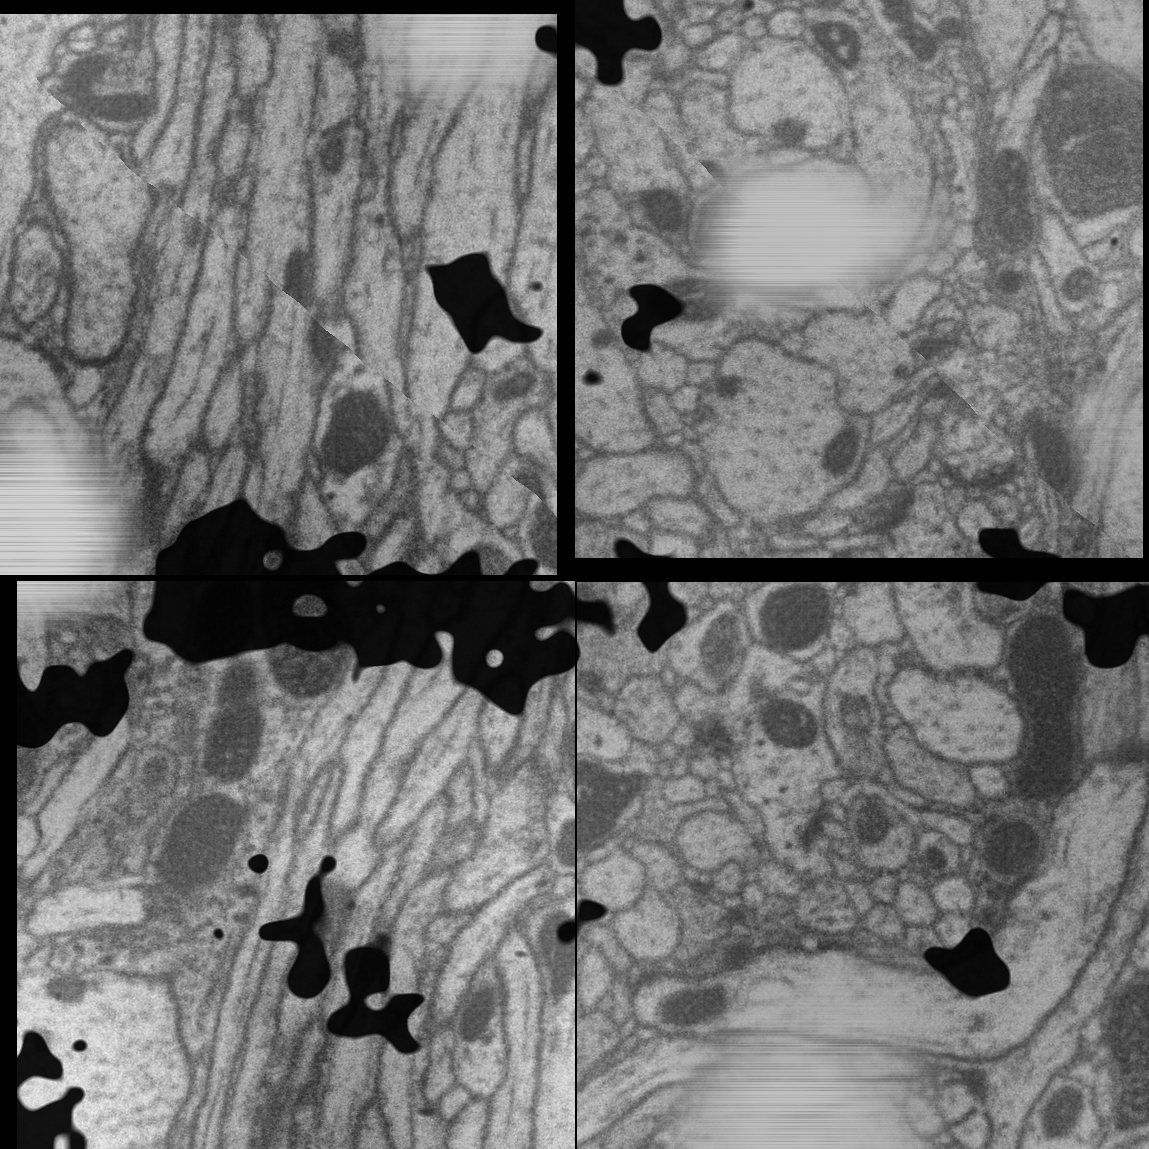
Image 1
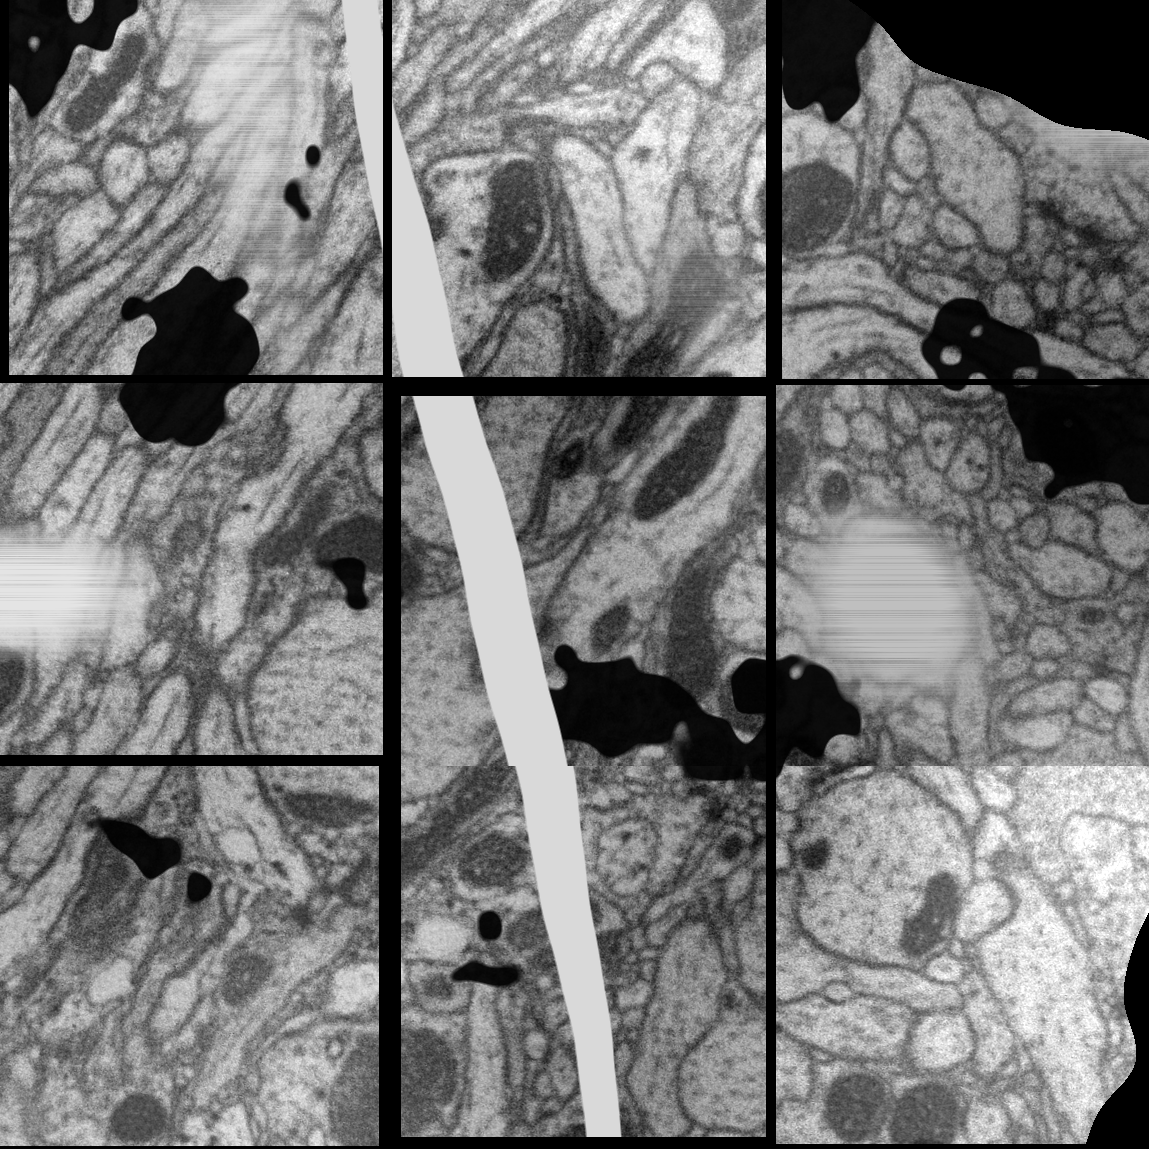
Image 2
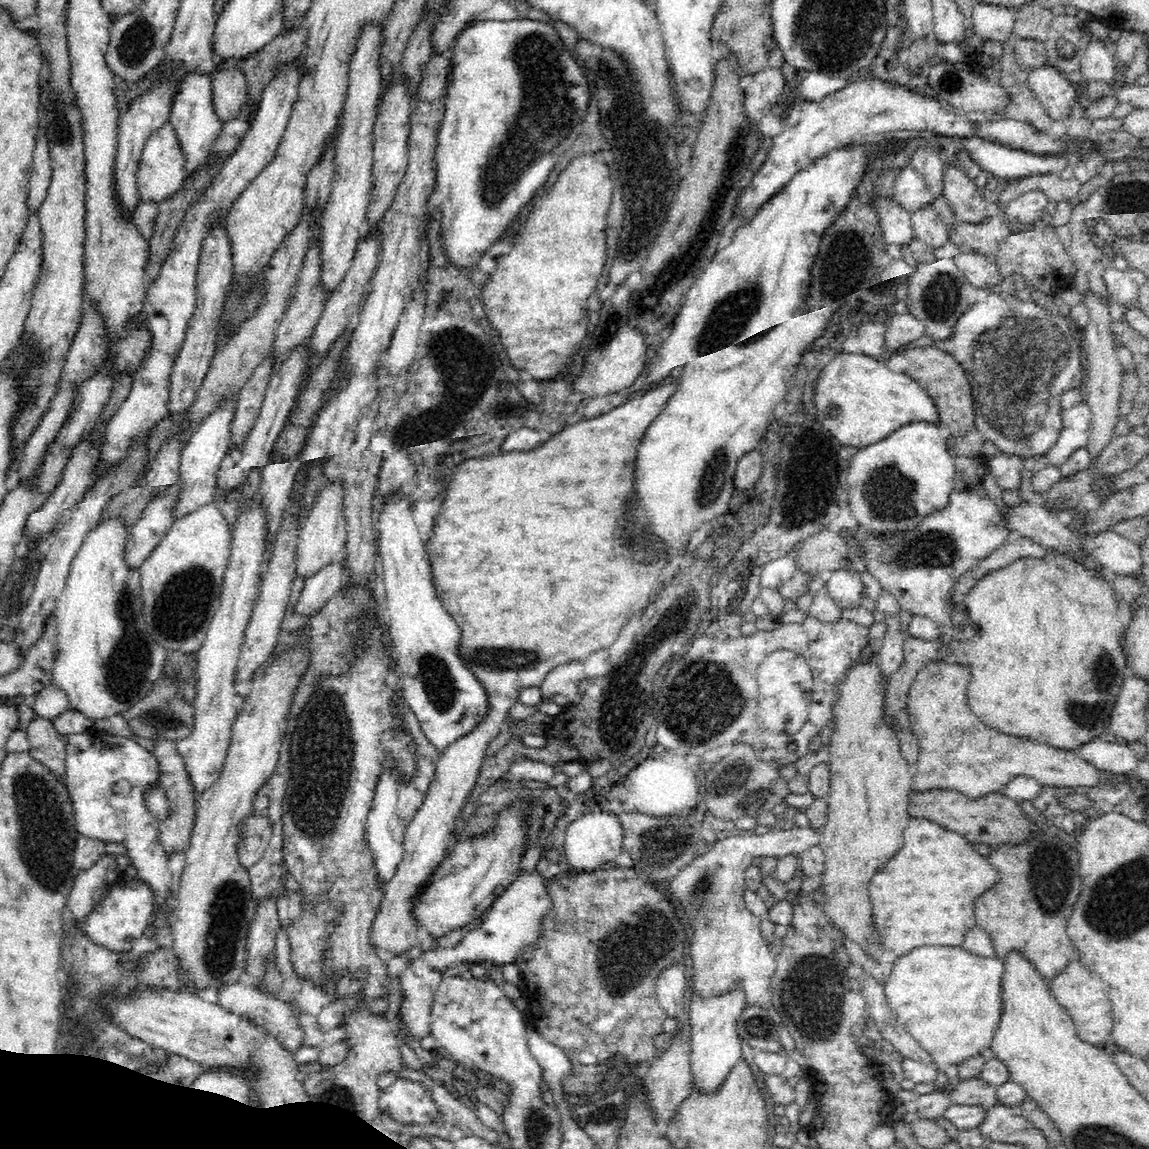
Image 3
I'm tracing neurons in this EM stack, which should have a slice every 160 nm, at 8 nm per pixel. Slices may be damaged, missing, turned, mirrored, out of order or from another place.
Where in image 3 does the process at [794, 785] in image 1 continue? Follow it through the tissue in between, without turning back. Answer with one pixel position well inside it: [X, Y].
[1075, 424]

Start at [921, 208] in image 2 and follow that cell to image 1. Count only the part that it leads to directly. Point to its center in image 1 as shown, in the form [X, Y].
[956, 1101]

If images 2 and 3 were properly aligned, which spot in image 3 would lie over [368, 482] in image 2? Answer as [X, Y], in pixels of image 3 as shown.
[509, 350]

